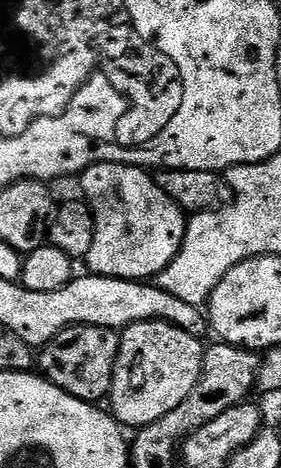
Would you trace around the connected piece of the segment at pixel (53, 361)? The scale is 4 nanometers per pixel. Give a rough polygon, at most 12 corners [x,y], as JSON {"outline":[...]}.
{"outline":[[72,325],[43,346],[38,369],[62,393],[112,392],[120,333]]}

